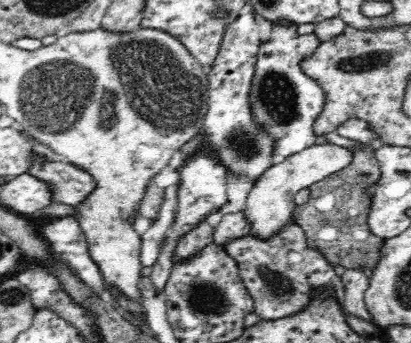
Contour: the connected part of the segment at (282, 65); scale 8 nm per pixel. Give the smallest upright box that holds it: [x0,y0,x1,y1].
[250,22,326,157]

